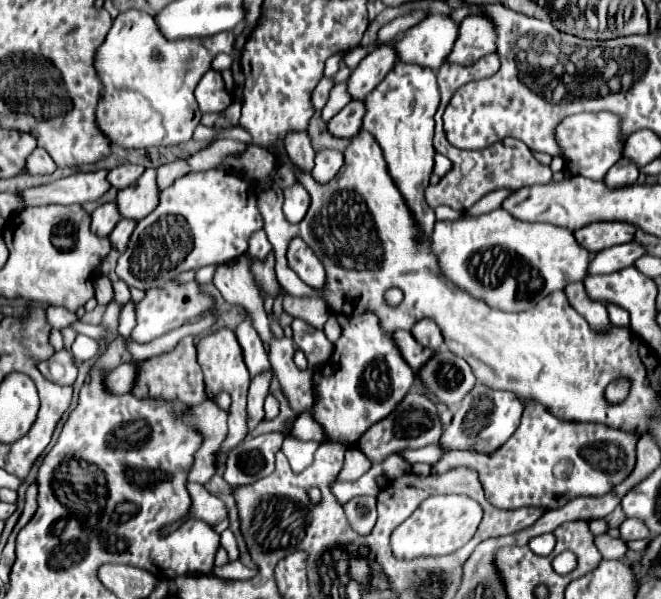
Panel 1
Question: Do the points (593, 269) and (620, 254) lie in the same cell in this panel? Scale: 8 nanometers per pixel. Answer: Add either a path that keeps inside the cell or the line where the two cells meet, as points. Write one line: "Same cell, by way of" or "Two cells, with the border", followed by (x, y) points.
Same cell, by way of (609, 256)

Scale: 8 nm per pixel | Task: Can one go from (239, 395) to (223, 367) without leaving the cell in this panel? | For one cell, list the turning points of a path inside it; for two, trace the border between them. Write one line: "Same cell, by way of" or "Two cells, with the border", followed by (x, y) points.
Same cell, by way of (237, 380)

